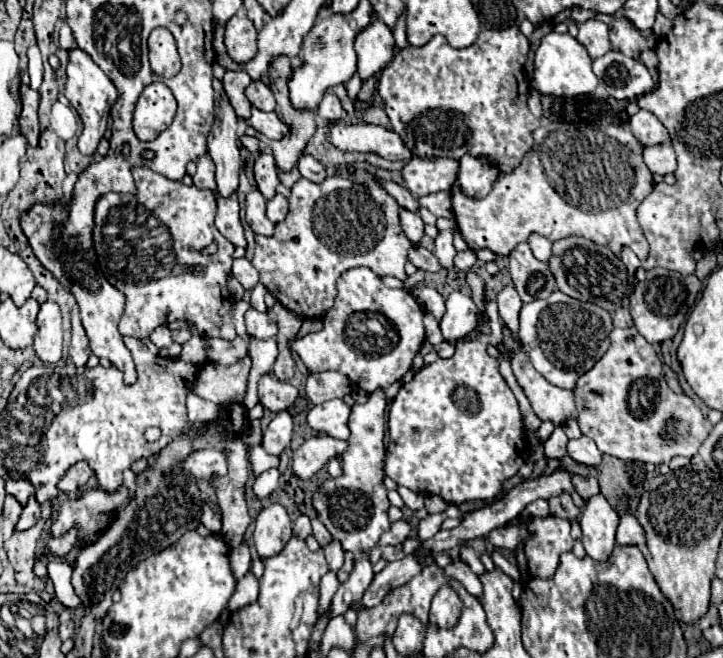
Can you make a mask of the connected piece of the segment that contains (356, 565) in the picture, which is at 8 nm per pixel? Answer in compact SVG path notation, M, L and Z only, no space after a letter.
M359 540L359 544L355 546L347 546L347 550L353 554L353 570L333 596L331 618L343 616L349 608L353 608L361 600L369 584L373 582L375 572L373 572L373 564L369 562L369 546L367 544L363 546L361 542L363 540Z

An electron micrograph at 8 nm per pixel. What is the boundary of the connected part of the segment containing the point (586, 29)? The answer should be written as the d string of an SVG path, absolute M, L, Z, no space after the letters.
M587 20L587 22L579 24L577 40L579 40L579 44L585 46L585 50L589 52L589 56L593 60L603 56L607 50L611 50L609 28L607 28L607 24L603 24L599 20Z

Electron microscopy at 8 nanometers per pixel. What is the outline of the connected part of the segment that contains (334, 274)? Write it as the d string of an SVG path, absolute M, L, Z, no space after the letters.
M301 178L289 196L289 214L283 222L275 224L273 236L255 236L257 248L253 266L261 274L261 284L295 316L303 320L321 320L333 306L337 278L357 266L369 266L377 276L395 276L407 280L405 262L411 248L409 238L399 226L399 204L381 186L363 186L347 178L325 178L323 184Z

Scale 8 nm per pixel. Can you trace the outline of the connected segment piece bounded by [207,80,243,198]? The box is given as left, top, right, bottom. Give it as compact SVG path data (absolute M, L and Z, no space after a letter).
M221 80L213 82L215 91L215 120L207 137L208 153L215 162L215 180L219 196L229 198L239 186L241 154L237 146L237 116L233 106L227 102Z

